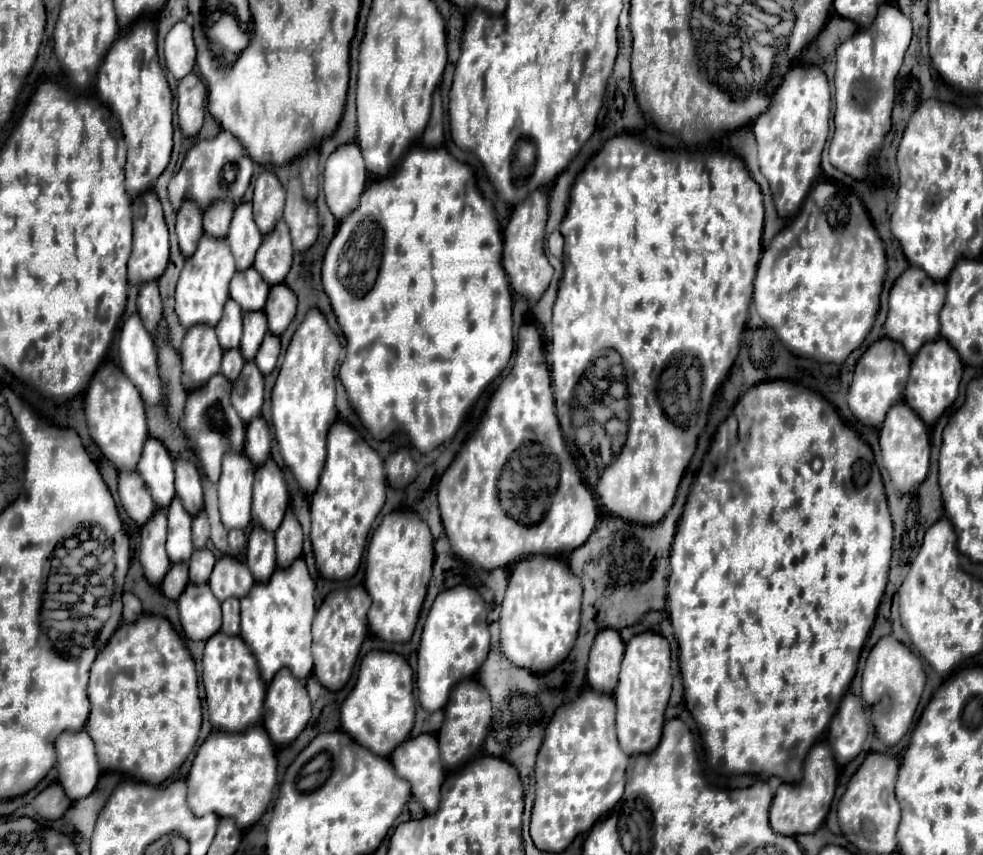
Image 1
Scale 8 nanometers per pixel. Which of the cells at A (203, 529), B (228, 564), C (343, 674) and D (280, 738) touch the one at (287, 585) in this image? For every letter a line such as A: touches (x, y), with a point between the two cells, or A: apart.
A: apart
B: touches (248, 591)
C: touches (311, 640)
D: touches (290, 673)

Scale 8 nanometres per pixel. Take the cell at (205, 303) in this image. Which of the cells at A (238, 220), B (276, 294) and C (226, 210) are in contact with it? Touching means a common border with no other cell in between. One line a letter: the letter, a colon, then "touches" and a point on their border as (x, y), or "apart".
A: touches (232, 254)
B: apart
C: touches (215, 237)

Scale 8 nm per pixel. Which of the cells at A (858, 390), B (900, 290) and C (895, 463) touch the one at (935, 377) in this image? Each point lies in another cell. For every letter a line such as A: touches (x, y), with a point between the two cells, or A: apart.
A: touches (907, 379)
B: touches (924, 344)
C: touches (916, 414)

